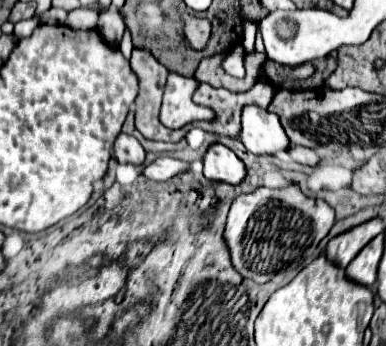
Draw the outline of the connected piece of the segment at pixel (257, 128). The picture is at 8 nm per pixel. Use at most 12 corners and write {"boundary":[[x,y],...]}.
{"boundary":[[243,108],[241,140],[267,156],[291,144],[279,116]]}

